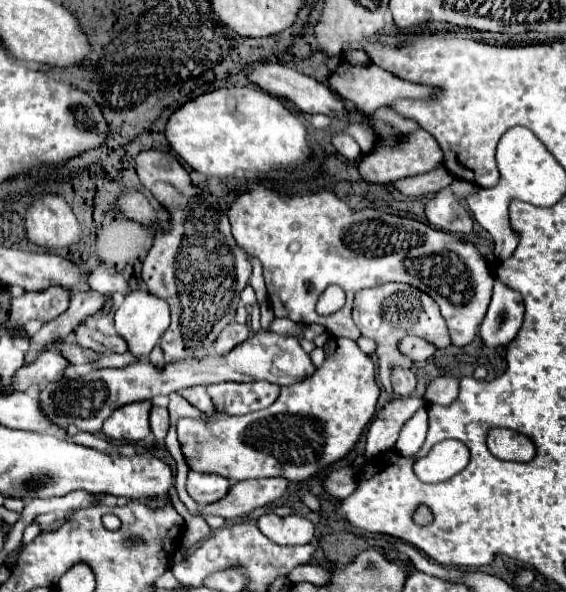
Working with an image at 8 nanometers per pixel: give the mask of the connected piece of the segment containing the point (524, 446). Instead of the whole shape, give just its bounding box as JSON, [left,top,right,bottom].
[488,428,534,462]

